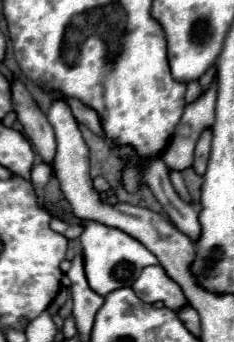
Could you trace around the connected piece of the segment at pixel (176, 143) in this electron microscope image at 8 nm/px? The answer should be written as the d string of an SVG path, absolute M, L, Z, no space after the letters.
M217 76L211 86L191 104L185 106L183 118L167 146L161 154L169 170L187 170L193 166L193 150L205 128L211 128L215 122L215 100L217 100Z

